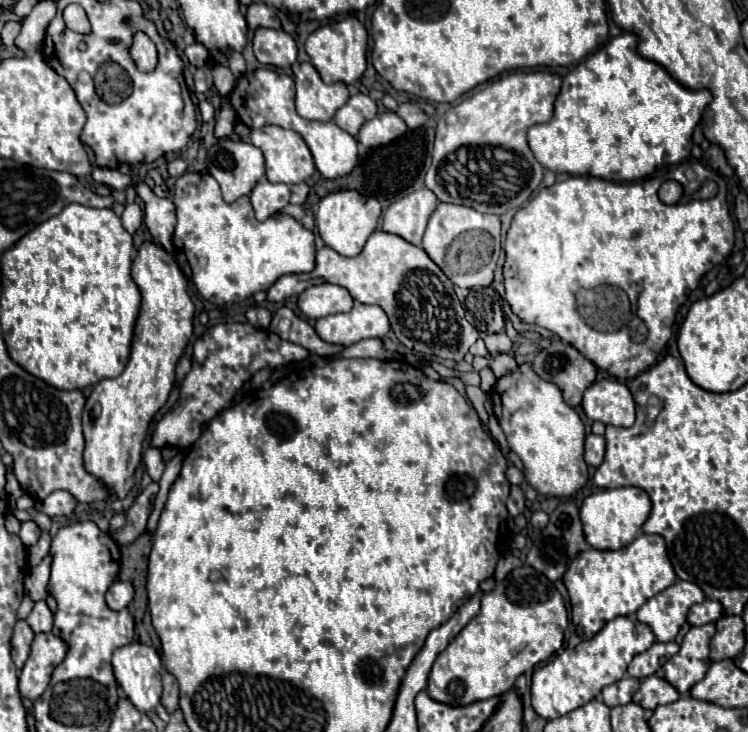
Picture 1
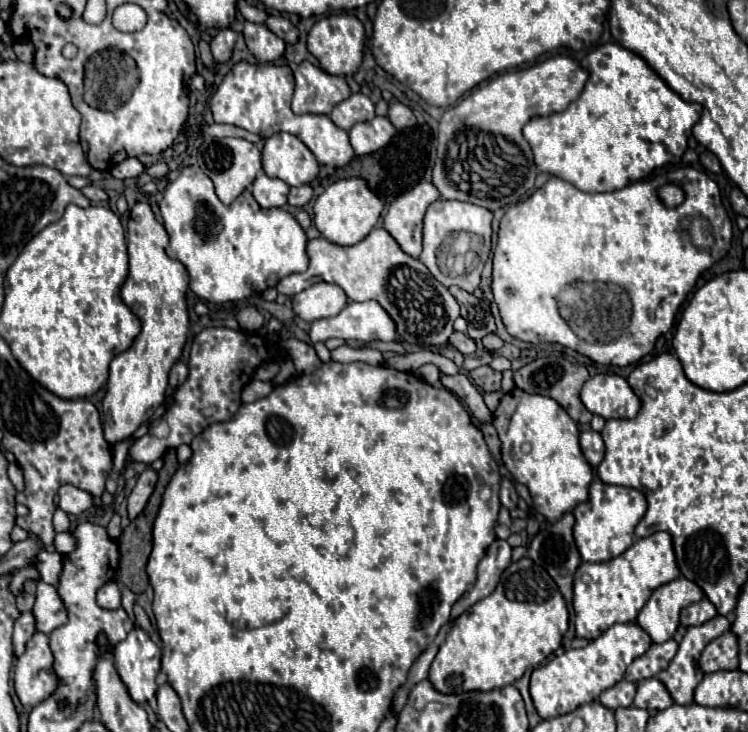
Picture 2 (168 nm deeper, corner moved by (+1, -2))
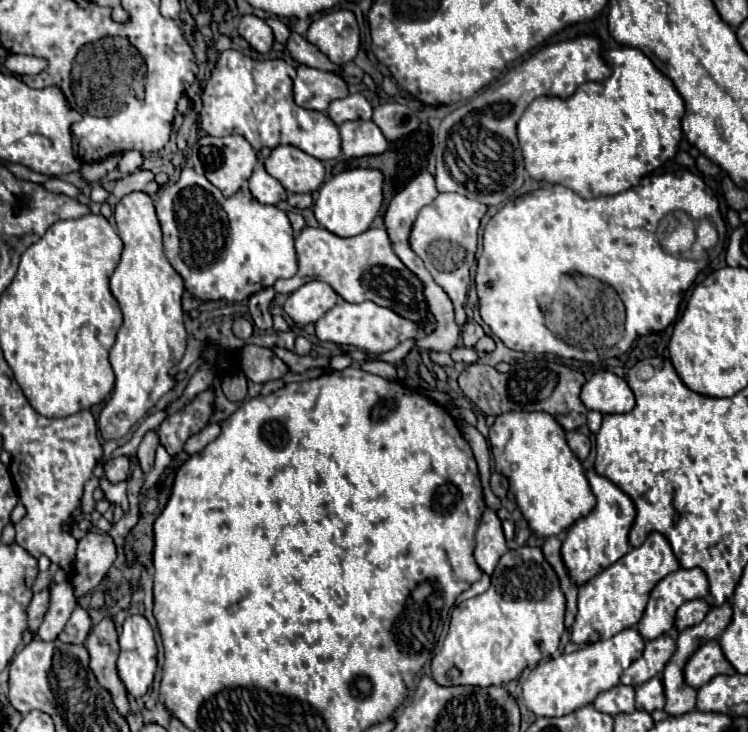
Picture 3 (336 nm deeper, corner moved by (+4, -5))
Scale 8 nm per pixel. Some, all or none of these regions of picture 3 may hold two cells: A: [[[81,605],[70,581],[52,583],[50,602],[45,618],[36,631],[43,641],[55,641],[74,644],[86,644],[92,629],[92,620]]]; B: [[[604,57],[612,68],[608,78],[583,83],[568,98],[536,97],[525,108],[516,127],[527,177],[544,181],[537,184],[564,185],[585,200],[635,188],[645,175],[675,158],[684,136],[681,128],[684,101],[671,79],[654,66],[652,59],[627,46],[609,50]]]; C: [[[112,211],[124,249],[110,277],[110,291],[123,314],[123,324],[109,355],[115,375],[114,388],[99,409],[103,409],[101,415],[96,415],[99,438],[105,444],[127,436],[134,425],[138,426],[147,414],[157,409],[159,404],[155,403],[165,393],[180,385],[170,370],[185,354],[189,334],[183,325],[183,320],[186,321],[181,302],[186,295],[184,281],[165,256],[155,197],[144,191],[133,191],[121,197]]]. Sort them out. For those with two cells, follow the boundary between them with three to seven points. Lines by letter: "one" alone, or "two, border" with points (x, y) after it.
A: two, border (79, 603), (74, 607), (58, 637)
B: one
C: one

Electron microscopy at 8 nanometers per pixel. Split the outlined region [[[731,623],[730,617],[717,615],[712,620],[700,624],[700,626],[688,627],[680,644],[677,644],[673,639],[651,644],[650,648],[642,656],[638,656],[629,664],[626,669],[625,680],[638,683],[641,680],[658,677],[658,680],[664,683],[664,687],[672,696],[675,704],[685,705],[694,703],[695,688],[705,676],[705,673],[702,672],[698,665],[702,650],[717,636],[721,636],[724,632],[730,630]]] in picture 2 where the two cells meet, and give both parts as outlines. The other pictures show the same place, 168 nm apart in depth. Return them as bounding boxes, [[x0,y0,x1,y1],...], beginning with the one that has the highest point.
[[657,615,732,705],[625,639,679,683]]

